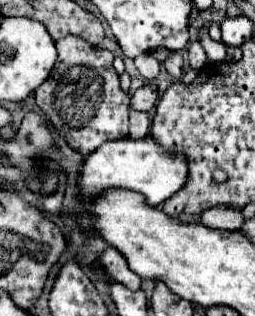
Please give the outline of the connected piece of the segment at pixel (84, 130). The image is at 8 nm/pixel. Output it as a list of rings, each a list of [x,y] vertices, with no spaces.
[[[66,36],[56,42],[58,60],[48,80],[34,92],[36,104],[50,118],[68,146],[84,156],[102,142],[128,136],[130,96],[120,88],[120,78],[112,66],[114,54],[96,48],[78,36]]]

